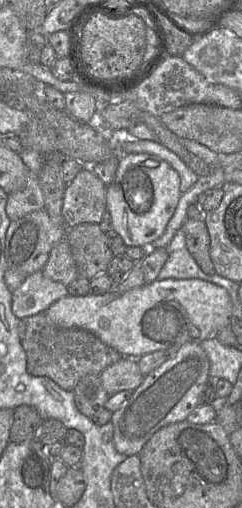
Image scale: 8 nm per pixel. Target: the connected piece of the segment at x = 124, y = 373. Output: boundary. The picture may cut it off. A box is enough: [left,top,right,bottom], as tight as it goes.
[100,357,144,396]

